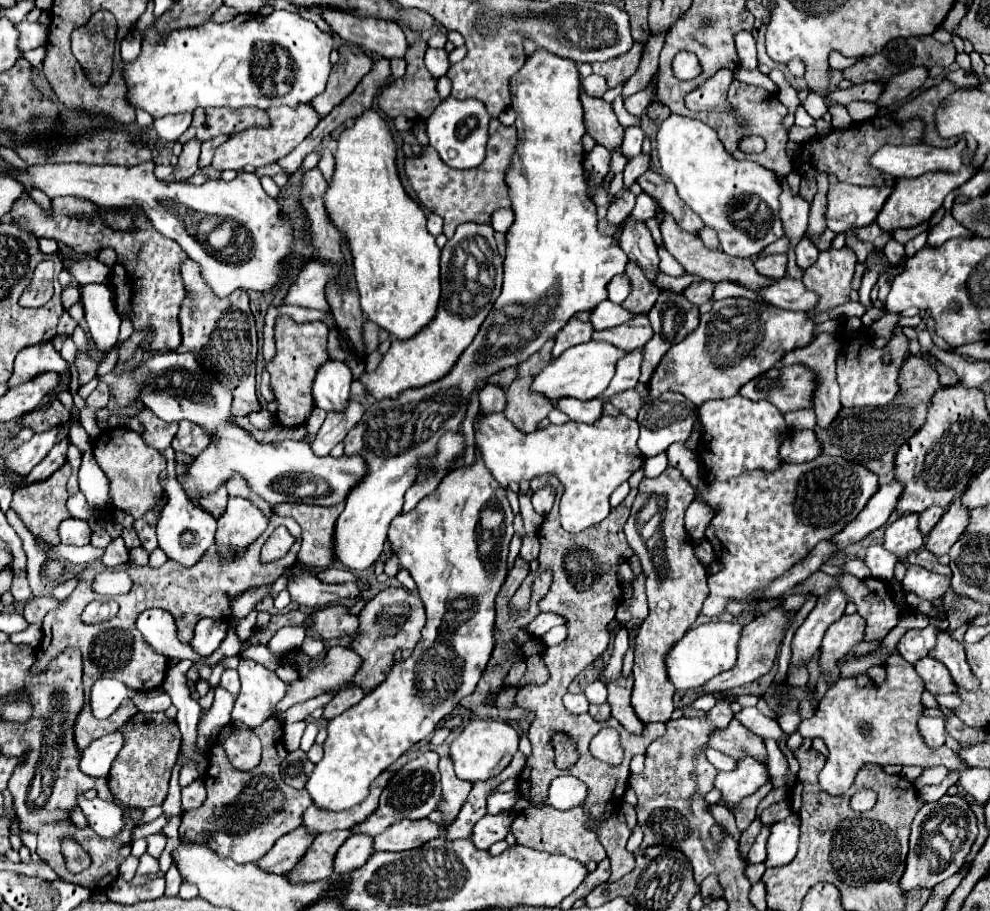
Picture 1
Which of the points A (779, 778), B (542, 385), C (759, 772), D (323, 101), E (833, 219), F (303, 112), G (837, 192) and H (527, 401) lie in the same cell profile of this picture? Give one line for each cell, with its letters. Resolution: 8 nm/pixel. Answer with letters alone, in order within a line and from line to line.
A
B
C
D
E G
F
H

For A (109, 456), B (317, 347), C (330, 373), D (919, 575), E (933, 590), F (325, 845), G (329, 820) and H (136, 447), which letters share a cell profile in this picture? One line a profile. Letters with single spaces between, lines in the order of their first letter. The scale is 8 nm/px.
A H
B
C
D E
F
G

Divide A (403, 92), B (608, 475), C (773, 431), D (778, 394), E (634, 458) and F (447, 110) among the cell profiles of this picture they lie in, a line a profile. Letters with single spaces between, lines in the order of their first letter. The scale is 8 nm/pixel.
A
B E
C
D
F

